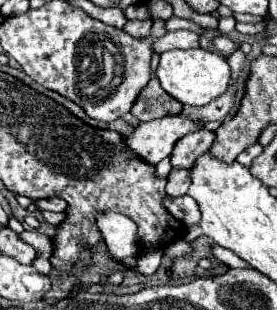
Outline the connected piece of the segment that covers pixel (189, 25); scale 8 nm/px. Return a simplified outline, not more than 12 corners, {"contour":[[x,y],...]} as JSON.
{"contour":[[172,16],[166,21],[167,31],[187,29],[201,35],[206,30],[193,21]]}

